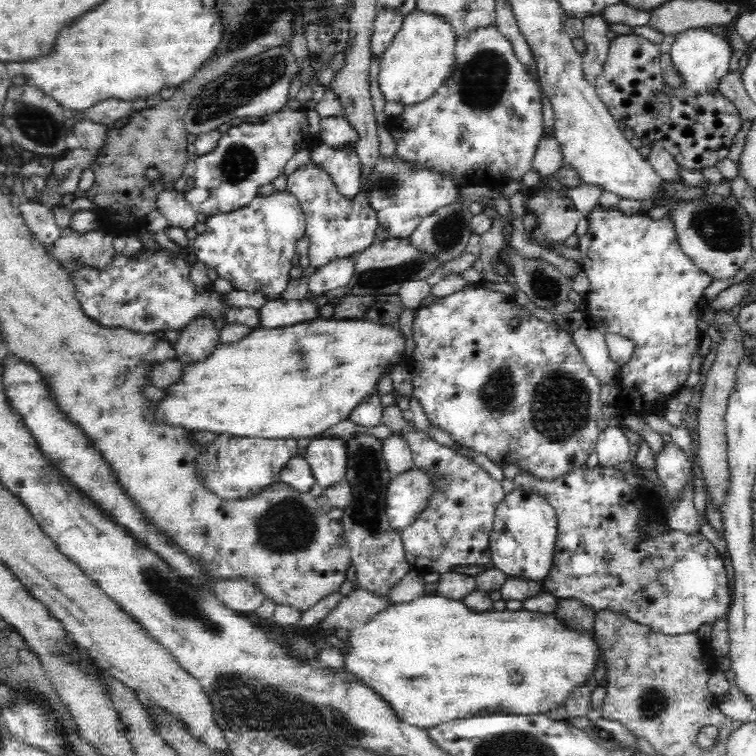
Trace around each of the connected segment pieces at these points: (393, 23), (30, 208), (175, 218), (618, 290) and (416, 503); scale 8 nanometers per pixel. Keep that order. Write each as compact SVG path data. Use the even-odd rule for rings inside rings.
M379 9L373 24L370 42L372 57L376 60L381 60L381 56L386 52L395 34L400 30L402 18L402 15L394 13L394 11Z
M28 201L22 203L19 210L30 232L41 245L50 248L59 239L61 228L56 225L51 210Z
M175 189L161 192L155 206L167 218L170 227L187 230L197 222L197 212Z
M596 205L588 217L590 228L580 238L577 246L582 256L581 270L590 283L589 291L583 296L588 306L586 325L602 333L608 331L620 334L635 345L632 360L619 368L621 401L615 406L624 411L631 411L639 417L644 417L646 410L661 413L665 404L660 402L660 398L676 394L689 377L690 363L697 356L701 334L697 321L707 303L703 292L714 278L700 266L696 266L684 252L671 215L654 220L642 211L628 216L618 209L604 210Z
M414 469L395 476L387 490L385 513L390 528L402 531L416 520L416 514L424 508L430 496L430 483L424 473Z

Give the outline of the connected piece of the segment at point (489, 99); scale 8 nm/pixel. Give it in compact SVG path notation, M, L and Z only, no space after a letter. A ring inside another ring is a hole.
M486 24L480 26L480 28L472 28L472 30L464 32L462 36L457 38L455 44L455 63L453 64L452 74L444 81L444 84L442 84L440 88L436 89L436 92L432 92L432 96L428 96L426 100L420 100L420 102L406 105L406 110L404 110L404 114L402 114L402 120L388 120L387 128L395 139L397 153L408 162L419 162L424 166L435 168L440 172L447 172L450 175L457 172L465 178L467 176L472 176L472 174L474 174L473 170L476 170L476 172L484 172L484 174L488 174L492 183L497 184L503 184L510 178L515 178L520 181L522 176L524 176L528 170L531 170L534 155L539 147L539 142L544 136L542 128L542 92L543 90L541 89L540 83L538 83L536 78L530 74L528 66L520 62L516 57L514 50L506 50L504 35L500 33L498 27L496 27L495 24Z

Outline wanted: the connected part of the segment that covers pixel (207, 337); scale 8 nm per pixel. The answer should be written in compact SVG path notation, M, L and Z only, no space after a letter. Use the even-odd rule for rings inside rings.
M199 315L188 322L180 331L180 338L174 347L176 359L181 362L193 362L204 359L219 344L219 332L214 324L214 317Z

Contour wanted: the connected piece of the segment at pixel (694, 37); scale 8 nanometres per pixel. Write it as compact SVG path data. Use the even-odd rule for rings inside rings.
M706 27L686 28L679 32L670 52L675 68L683 77L684 87L696 92L715 92L717 90L720 78L729 72L728 62L734 51L728 38L714 34Z

